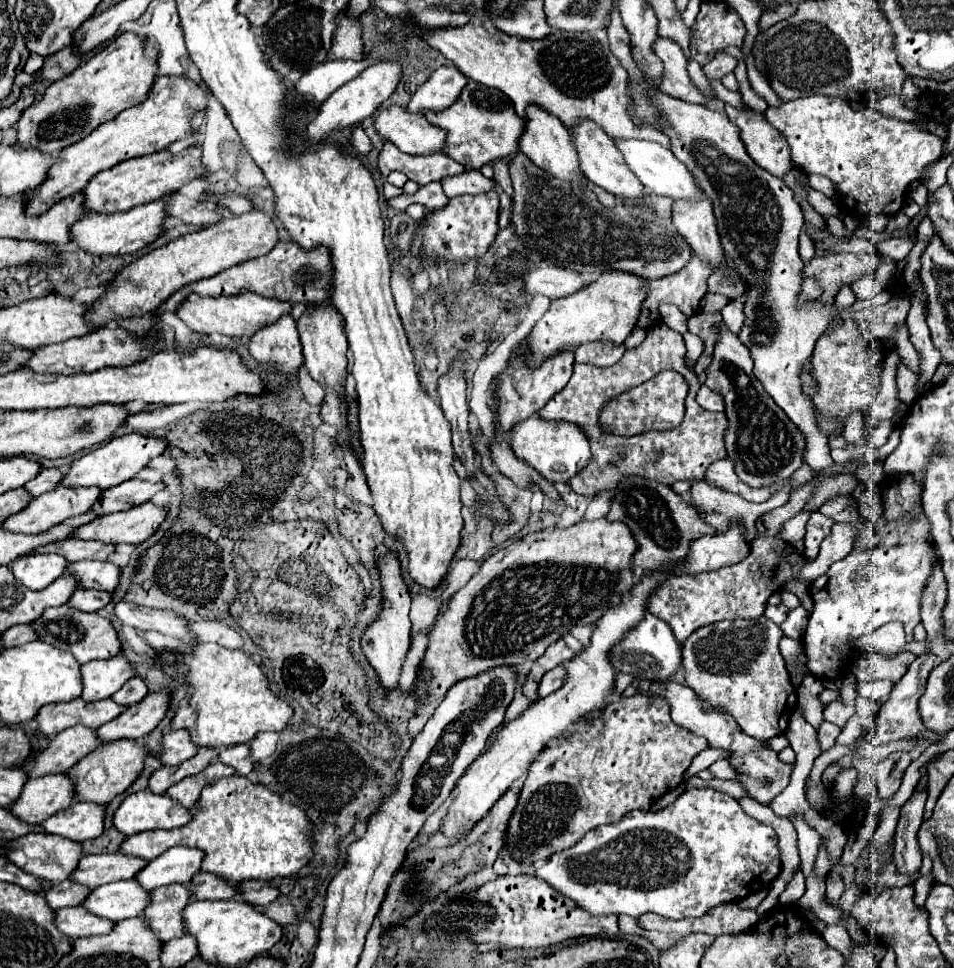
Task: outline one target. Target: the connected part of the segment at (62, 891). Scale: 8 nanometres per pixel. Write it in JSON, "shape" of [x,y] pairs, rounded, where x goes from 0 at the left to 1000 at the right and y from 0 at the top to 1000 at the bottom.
{"shape":[[[67,910],[59,916],[52,916],[48,923],[48,931],[55,939],[65,939],[65,937],[78,937],[86,933],[86,927],[90,927],[94,918],[90,914],[78,914],[78,910]]]}

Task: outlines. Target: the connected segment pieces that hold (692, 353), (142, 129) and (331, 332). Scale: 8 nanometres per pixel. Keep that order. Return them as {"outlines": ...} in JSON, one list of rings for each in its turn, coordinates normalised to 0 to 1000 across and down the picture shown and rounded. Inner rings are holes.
{"outlines":[[[[717,344],[717,354],[721,361],[721,373],[730,375],[730,371],[736,367],[736,350],[727,348],[725,344]]],[[[195,77],[166,80],[161,86],[161,92],[157,94],[155,102],[149,108],[128,115],[122,123],[105,129],[101,135],[96,135],[86,146],[63,156],[63,166],[55,170],[52,183],[40,195],[31,199],[27,220],[29,222],[46,220],[55,210],[63,208],[65,204],[86,197],[86,191],[90,191],[90,187],[94,187],[94,183],[99,183],[99,179],[105,179],[107,175],[117,175],[119,170],[132,164],[157,160],[187,144],[201,142],[203,133],[199,125],[203,119],[212,117],[216,108],[218,108],[216,92],[205,88]]],[[[327,315],[321,319],[314,330],[312,330],[312,344],[314,344],[314,354],[317,354],[317,365],[319,365],[319,379],[323,381],[325,389],[333,394],[342,402],[342,410],[338,416],[338,433],[340,437],[346,437],[354,441],[354,454],[365,454],[367,456],[367,466],[379,468],[379,462],[375,462],[375,456],[369,451],[369,443],[365,437],[358,437],[356,431],[356,412],[352,408],[352,398],[358,394],[361,383],[363,383],[363,363],[365,363],[365,352],[363,344],[358,344],[358,327],[346,319],[346,315]]]]}

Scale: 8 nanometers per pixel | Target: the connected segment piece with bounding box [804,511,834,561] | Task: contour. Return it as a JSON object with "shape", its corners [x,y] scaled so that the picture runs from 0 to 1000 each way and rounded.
{"shape":[[[851,528],[847,540],[845,540],[845,553],[843,553],[843,575],[847,580],[853,580],[853,575],[857,573],[860,561],[862,557],[870,551],[870,544],[874,542],[874,538],[870,538],[868,534],[864,534],[860,528]]]}

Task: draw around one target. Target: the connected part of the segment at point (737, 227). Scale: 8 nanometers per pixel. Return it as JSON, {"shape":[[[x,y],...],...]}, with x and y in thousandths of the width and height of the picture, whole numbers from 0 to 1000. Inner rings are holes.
{"shape":[[[688,94],[686,104],[700,125],[698,137],[704,146],[704,158],[732,183],[736,197],[748,210],[753,243],[757,245],[761,265],[786,294],[780,315],[782,334],[774,350],[786,361],[790,387],[845,451],[843,476],[853,489],[862,489],[874,480],[874,476],[870,472],[868,451],[857,443],[857,427],[853,427],[849,410],[841,406],[841,381],[845,381],[845,373],[849,373],[853,352],[857,352],[872,325],[876,325],[876,317],[853,313],[834,315],[834,305],[841,294],[839,280],[843,276],[836,263],[836,243],[843,228],[839,210],[820,185],[799,177],[786,166],[774,133],[763,125],[761,117],[719,106],[692,94]]]}

